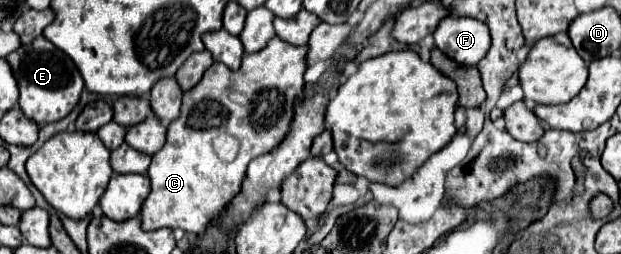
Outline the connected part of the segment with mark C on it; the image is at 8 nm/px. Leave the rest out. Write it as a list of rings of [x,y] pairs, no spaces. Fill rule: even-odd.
[[[272,37],[262,51],[246,53],[238,71],[230,71],[224,63],[214,63],[206,69],[202,81],[184,93],[182,113],[168,125],[166,143],[148,167],[152,191],[146,203],[142,203],[144,231],[180,227],[200,235],[208,221],[224,211],[240,191],[248,163],[272,151],[288,133],[294,115],[294,97],[304,93],[306,53],[308,47],[294,47]],[[220,133],[230,133],[240,141],[238,157],[232,163],[220,161],[212,147],[212,139]]]

